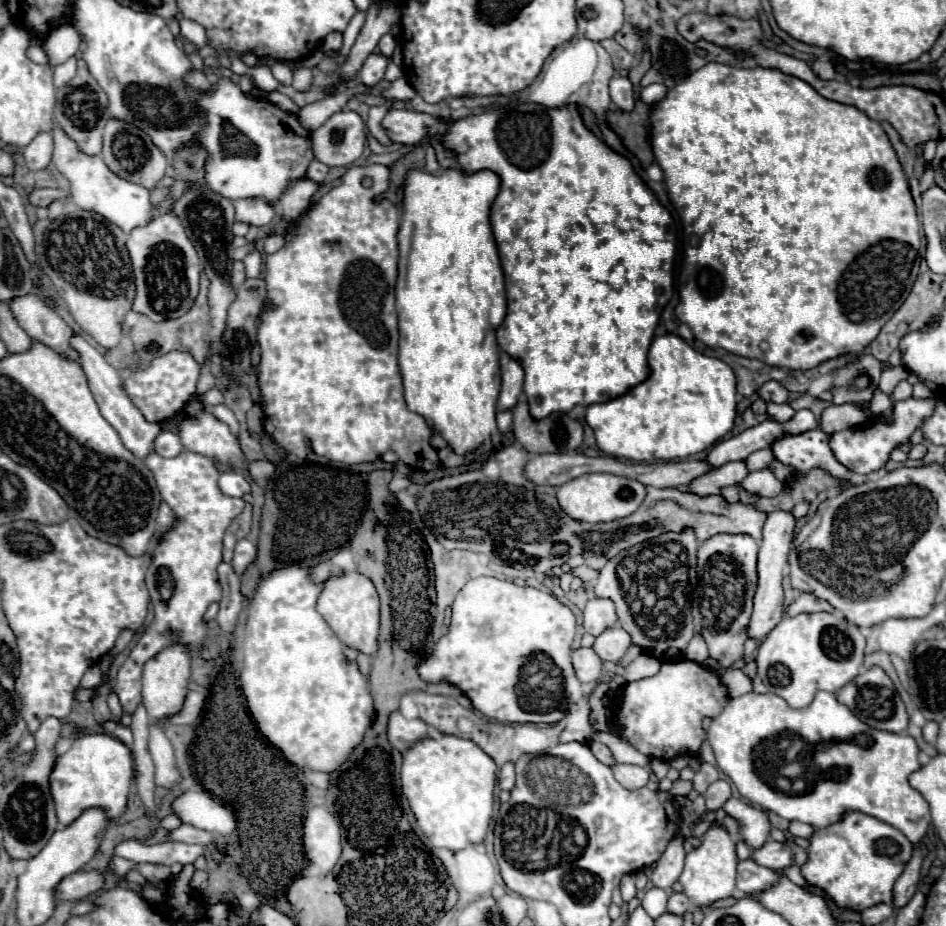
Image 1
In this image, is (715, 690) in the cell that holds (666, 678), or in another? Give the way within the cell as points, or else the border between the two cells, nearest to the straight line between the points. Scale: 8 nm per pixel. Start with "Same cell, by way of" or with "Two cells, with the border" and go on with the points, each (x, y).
Same cell, by way of (690, 692)

